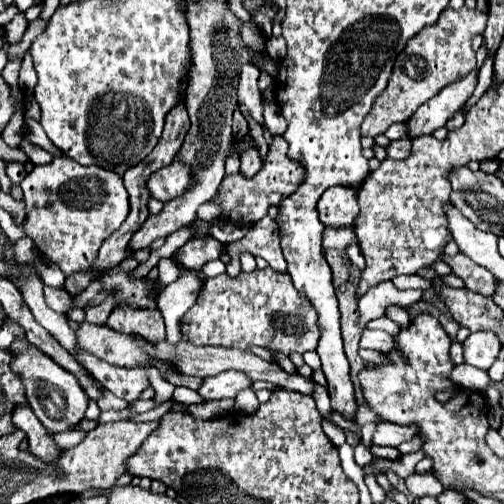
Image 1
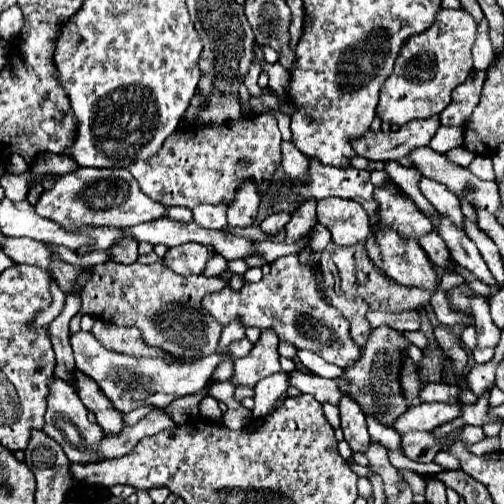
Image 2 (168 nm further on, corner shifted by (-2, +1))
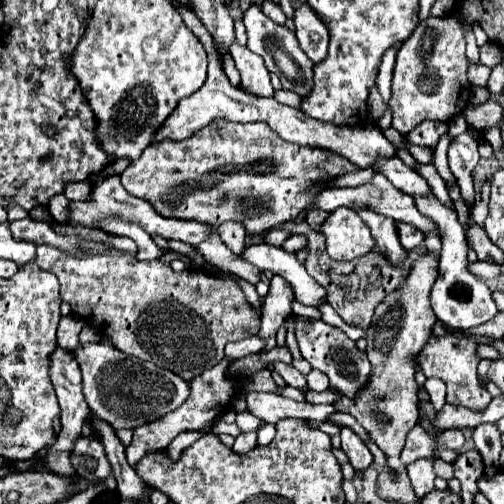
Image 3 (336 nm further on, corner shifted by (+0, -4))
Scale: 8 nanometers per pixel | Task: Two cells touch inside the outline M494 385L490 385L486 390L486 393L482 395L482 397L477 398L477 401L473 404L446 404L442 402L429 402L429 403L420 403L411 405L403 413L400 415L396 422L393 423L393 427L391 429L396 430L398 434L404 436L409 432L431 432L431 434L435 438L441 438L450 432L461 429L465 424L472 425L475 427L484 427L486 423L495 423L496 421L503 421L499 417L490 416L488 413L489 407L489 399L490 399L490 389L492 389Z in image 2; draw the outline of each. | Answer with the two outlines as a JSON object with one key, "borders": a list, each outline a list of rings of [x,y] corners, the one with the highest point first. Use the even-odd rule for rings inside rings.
{"borders":[[[[490,385],[486,390],[486,393],[482,395],[482,397],[477,398],[477,401],[473,404],[466,403],[461,405],[461,414],[456,419],[452,419],[451,421],[447,421],[443,423],[443,425],[439,425],[432,430],[431,434],[435,438],[441,438],[450,432],[461,429],[465,424],[472,425],[475,427],[484,427],[486,423],[495,423],[496,421],[503,421],[499,417],[490,416],[488,413],[489,407],[489,399],[490,399],[490,389],[492,389],[494,385]]],[[[429,402],[411,405],[400,415],[391,429],[404,436],[409,432],[432,432],[435,427],[460,416],[460,404]]]]}

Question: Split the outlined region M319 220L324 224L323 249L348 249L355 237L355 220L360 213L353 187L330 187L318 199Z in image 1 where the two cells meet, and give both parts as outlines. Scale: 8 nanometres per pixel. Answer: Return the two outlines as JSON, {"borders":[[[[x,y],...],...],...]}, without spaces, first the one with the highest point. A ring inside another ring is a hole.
{"borders":[[[[350,186],[330,187],[318,199],[317,211],[325,227],[353,229],[360,213],[357,191]]],[[[325,227],[323,230],[323,249],[348,249],[355,237],[354,229],[334,229]]]]}

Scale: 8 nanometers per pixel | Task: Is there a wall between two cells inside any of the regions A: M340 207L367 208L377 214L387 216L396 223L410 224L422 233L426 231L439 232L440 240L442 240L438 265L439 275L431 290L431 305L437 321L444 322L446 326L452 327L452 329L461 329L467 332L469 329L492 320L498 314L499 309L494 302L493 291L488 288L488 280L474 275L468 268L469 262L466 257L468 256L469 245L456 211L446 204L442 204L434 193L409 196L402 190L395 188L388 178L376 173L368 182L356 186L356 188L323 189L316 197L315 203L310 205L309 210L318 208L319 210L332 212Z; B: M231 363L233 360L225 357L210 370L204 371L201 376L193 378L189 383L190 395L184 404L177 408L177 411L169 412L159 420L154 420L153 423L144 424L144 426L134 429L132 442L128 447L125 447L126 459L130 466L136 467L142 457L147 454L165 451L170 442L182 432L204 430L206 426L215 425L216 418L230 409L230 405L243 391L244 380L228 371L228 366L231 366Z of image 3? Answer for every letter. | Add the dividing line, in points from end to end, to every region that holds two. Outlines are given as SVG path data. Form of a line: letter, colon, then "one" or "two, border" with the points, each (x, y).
A: two, border (413, 196), (415, 207), (426, 215), (437, 226), (438, 230)
B: one

